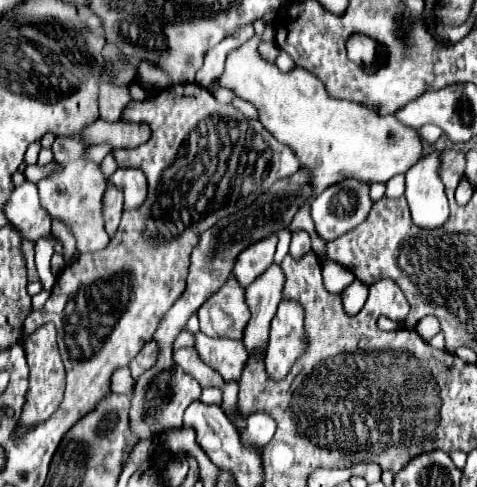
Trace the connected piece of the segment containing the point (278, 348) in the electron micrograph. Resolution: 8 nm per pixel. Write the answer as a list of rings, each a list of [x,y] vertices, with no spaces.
[[[282,301],[278,305],[278,313],[272,319],[272,327],[270,327],[270,345],[268,345],[268,353],[264,359],[264,367],[270,379],[284,379],[292,367],[292,363],[296,361],[296,355],[300,355],[306,347],[304,343],[304,311],[300,309],[300,305],[296,305],[294,301]]]

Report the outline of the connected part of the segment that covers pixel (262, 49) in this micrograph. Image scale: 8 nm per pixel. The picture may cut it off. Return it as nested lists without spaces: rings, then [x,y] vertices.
[[[262,41],[262,43],[259,43],[258,52],[267,61],[274,61],[276,55],[278,55],[278,51],[280,49],[272,41]]]

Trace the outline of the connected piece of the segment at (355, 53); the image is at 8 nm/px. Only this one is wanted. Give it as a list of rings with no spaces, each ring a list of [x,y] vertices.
[[[354,33],[346,41],[348,57],[362,67],[374,67],[378,63],[378,45],[362,33]]]

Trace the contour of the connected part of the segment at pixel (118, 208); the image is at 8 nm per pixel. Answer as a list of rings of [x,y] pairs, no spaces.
[[[110,185],[104,193],[104,221],[106,221],[106,233],[110,237],[114,237],[118,225],[120,225],[120,217],[122,217],[122,203],[124,197],[120,193],[120,189],[116,189],[114,185]]]

